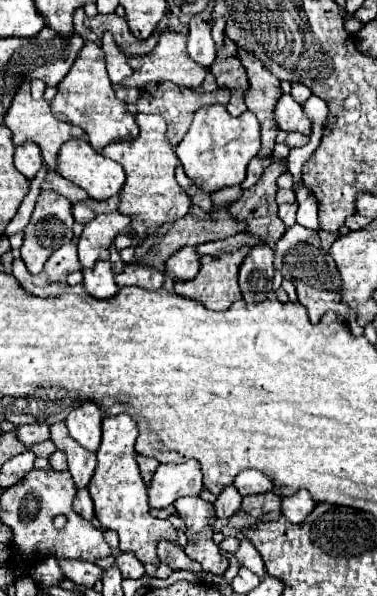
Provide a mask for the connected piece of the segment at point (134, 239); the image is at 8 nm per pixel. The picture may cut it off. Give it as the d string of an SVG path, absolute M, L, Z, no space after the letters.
M137 114L137 126L141 128L139 136L131 142L113 142L111 148L103 150L103 156L119 162L125 170L125 186L119 192L119 212L131 216L131 232L115 238L115 248L123 250L129 246L137 246L145 240L145 236L161 226L163 222L173 222L179 216L185 216L191 208L189 196L179 188L175 180L175 168L179 164L173 146L167 140L167 124L155 114Z

